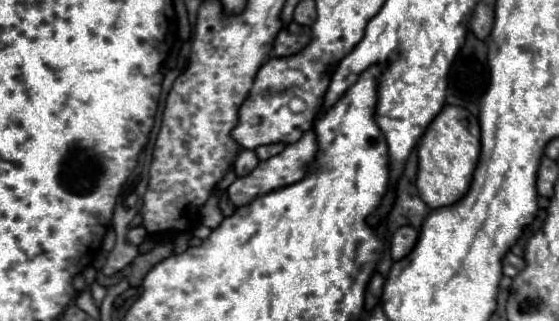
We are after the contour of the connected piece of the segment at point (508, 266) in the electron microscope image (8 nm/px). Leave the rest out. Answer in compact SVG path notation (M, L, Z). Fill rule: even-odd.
M508 252L508 254L504 256L502 264L504 264L504 274L510 276L510 278L514 278L514 276L516 276L524 266L526 266L526 264L524 264L524 258L514 256L512 252Z

